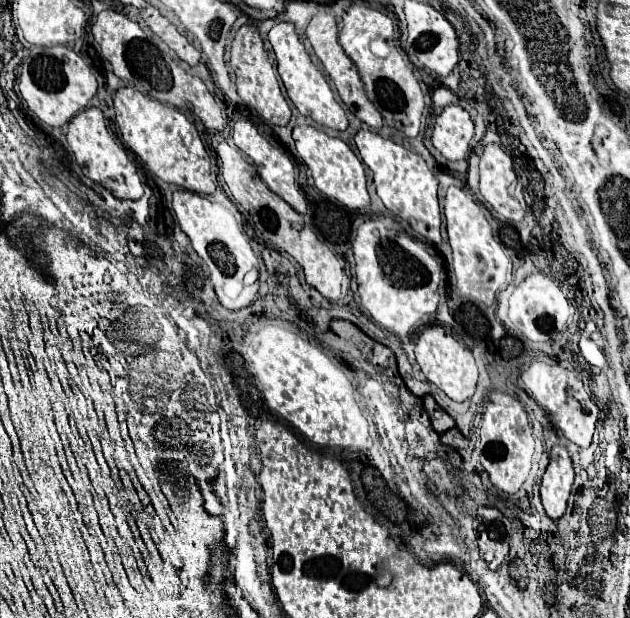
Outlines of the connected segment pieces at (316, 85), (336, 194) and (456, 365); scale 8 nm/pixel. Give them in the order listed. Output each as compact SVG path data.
M277 23L269 31L269 41L273 45L273 51L277 57L277 69L283 79L283 85L287 89L287 95L293 101L293 105L299 109L299 113L305 117L311 117L313 121L317 121L323 127L329 127L335 131L345 131L347 129L347 115L345 115L343 107L335 101L335 95L333 95L329 83L325 81L323 73L311 63L303 43L299 41L299 37L295 33L293 23Z
M299 125L293 129L293 139L297 143L297 151L305 165L311 171L314 185L318 191L332 201L339 201L349 211L367 209L371 205L367 193L367 177L363 163L355 157L355 153L337 137L329 137L325 131L319 131L311 125Z
M429 325L417 337L415 357L423 375L453 401L467 401L477 385L477 365L471 349L461 345L443 325Z

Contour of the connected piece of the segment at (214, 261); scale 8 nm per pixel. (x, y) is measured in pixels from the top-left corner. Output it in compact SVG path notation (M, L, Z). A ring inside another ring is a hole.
M175 191L173 193L173 209L179 221L179 227L191 239L193 249L209 267L209 277L219 297L219 303L231 311L243 309L251 305L255 293L259 289L259 259L249 245L249 237L245 235L243 223L223 205L209 201L193 191Z

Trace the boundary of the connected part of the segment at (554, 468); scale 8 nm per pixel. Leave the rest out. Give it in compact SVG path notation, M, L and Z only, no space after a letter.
M555 445L549 453L549 465L541 479L541 501L545 513L551 519L559 519L565 513L567 499L573 487L573 463L569 451Z

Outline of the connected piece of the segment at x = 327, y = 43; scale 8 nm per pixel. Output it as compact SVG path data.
M317 13L317 15L311 19L309 27L307 27L307 37L309 37L309 41L311 41L313 49L315 49L315 55L321 59L325 71L329 73L331 81L335 83L335 87L337 87L337 91L339 91L339 97L341 97L343 103L349 107L349 111L351 111L355 117L359 117L363 123L367 123L369 127L381 129L381 127L383 127L383 117L381 117L381 113L377 111L377 107L367 99L355 63L345 55L343 47L339 45L339 39L337 39L337 21L335 21L331 15L327 15L327 13Z

